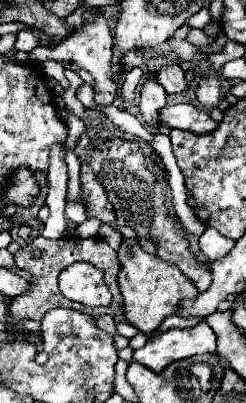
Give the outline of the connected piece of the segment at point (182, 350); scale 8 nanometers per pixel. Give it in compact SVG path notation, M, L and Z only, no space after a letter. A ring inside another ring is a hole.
M200 322L196 328L172 328L150 336L142 348L134 350L132 360L152 372L162 372L176 360L206 352L216 354L216 336L206 322Z

